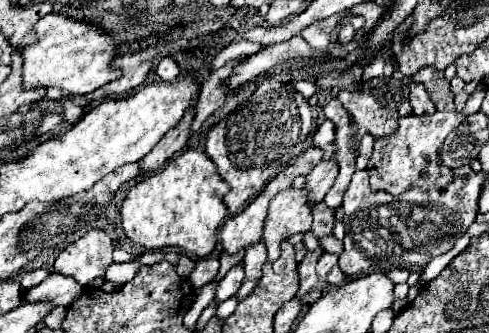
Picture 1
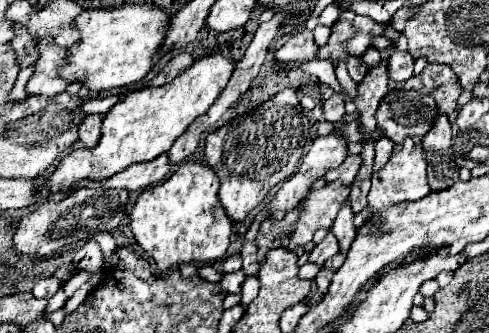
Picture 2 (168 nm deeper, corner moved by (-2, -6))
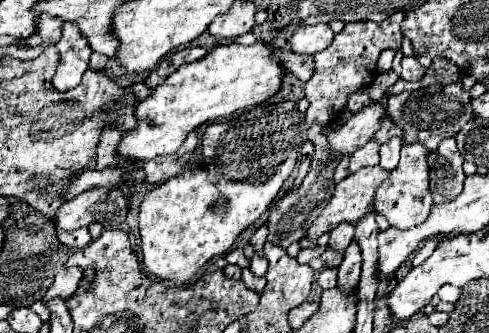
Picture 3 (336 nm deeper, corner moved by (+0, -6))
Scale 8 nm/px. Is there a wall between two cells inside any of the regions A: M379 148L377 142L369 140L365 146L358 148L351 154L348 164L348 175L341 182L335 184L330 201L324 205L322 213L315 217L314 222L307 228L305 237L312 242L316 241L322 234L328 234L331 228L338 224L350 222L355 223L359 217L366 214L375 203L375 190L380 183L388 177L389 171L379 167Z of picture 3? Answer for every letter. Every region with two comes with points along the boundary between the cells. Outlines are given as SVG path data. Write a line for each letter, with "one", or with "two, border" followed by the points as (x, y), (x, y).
A: two, border (378, 166), (362, 167), (348, 174)

